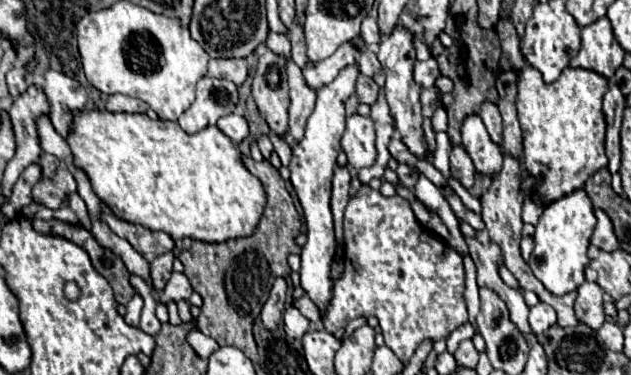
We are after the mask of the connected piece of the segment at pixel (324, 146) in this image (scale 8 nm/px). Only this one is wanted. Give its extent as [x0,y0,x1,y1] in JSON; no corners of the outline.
[289,67,359,319]

